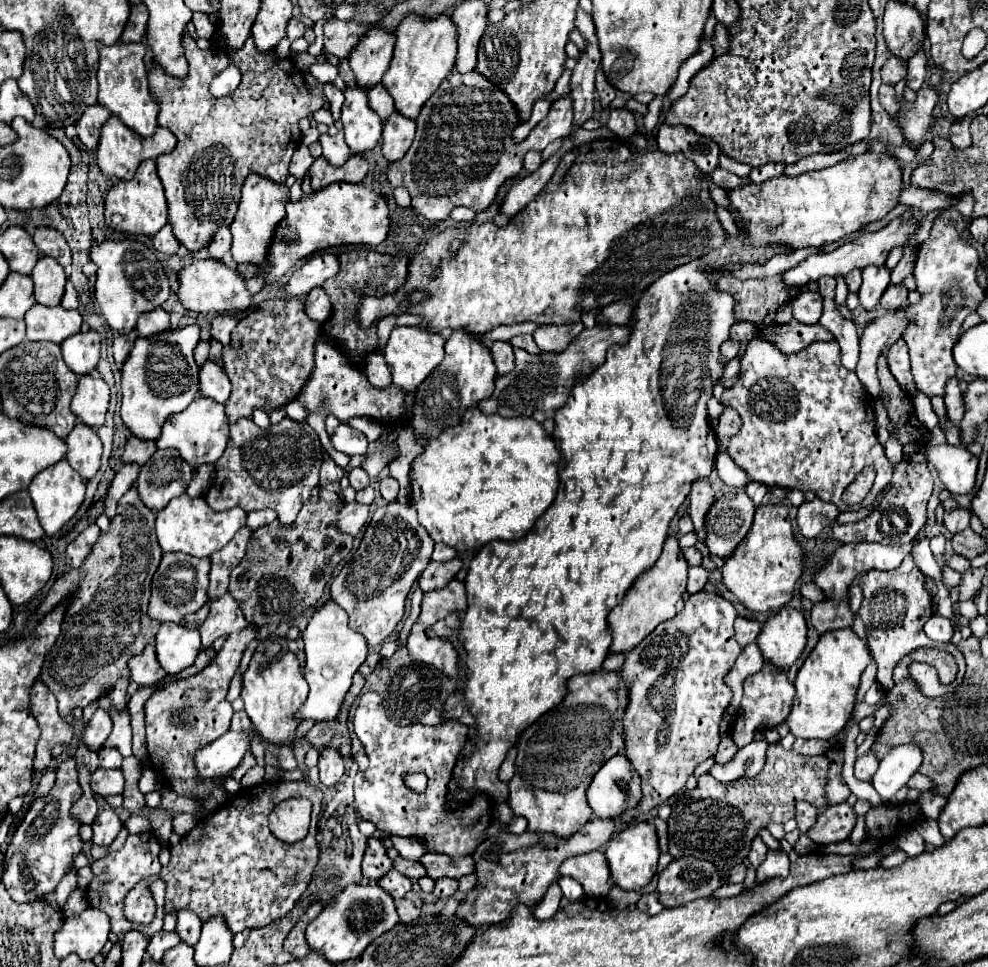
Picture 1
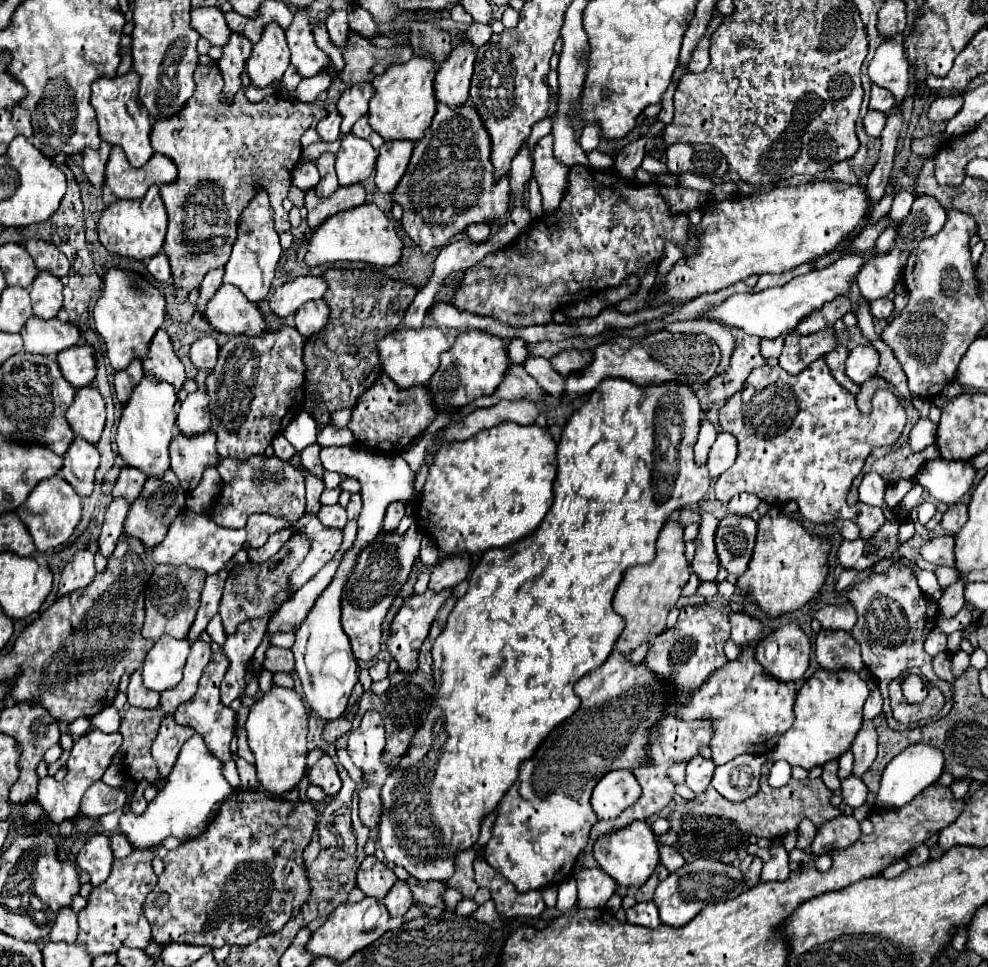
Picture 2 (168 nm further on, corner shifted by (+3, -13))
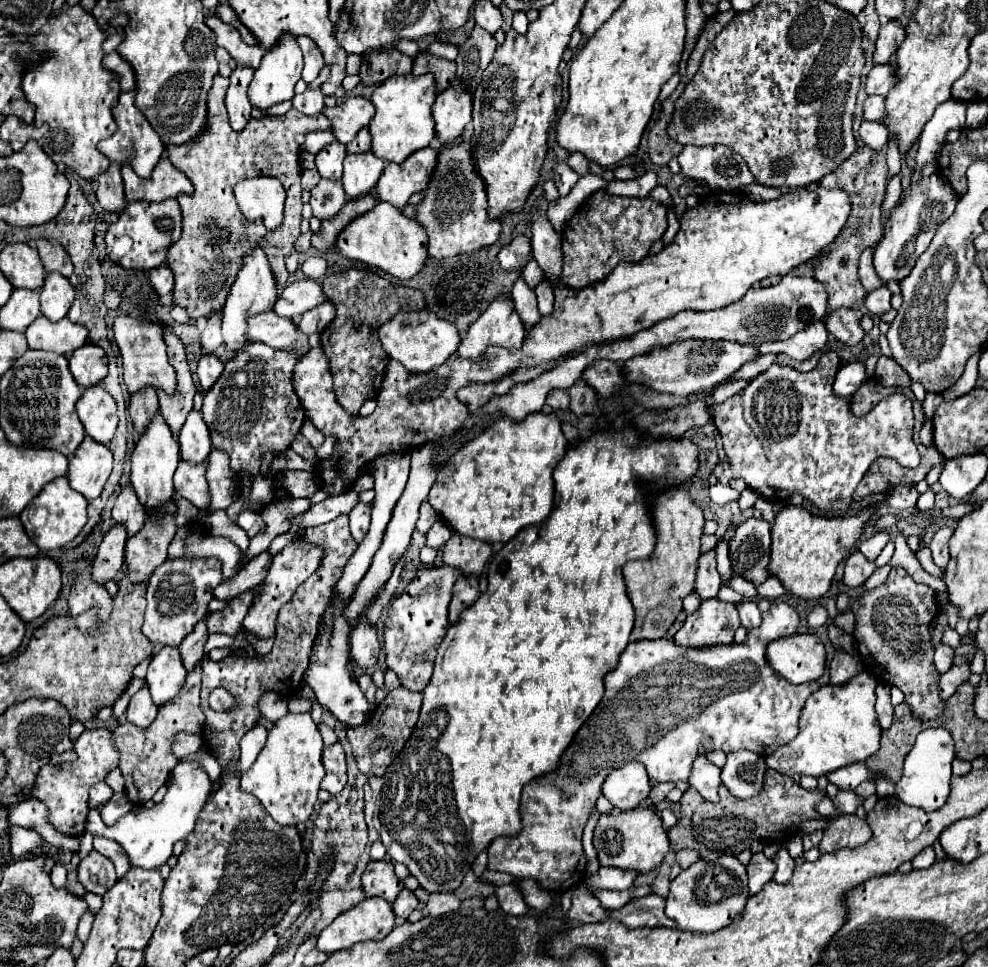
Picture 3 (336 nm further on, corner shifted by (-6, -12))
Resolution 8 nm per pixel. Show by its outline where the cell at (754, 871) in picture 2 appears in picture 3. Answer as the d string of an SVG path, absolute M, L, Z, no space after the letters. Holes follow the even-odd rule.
M757 852L747 864L747 874L749 874L749 892L757 894L773 878L775 864L763 852Z

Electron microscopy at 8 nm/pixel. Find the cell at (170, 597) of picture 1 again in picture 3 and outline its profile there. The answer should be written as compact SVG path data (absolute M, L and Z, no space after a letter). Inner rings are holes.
M197 558L193 562L187 560L167 560L163 562L149 578L147 584L147 610L145 610L145 624L143 634L155 642L155 644L167 644L167 646L179 646L183 638L193 630L193 626L205 616L209 602L213 600L215 588L221 584L221 566L215 558Z

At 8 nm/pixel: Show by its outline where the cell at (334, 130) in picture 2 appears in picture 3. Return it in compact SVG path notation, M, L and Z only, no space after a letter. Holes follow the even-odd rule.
M333 140L329 146L325 146L323 150L319 150L315 154L315 164L317 170L323 178L331 178L331 180L339 180L341 172L343 172L343 160L347 156L347 148Z

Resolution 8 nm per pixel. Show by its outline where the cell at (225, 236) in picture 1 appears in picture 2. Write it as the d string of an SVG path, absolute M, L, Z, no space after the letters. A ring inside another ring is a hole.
M214 269L210 271L204 281L202 281L202 287L200 287L200 297L196 301L196 313L204 317L204 311L206 311L206 303L212 299L214 291L218 289L218 285L222 285L222 275L224 275L224 269Z

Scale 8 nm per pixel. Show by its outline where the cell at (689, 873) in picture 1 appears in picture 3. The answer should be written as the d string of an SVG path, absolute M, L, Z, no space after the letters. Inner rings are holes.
M721 856L717 862L699 860L671 882L665 914L677 922L679 930L717 932L741 914L747 898L747 870L735 856Z

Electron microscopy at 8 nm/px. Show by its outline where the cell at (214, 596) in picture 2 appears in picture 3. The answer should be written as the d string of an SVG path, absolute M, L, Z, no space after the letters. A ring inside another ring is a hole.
M207 612L205 618L195 626L195 630L179 644L181 658L183 658L183 666L187 668L187 672L203 658L203 648L205 648L207 636L209 636L209 630L207 630L209 614L211 614L211 612Z

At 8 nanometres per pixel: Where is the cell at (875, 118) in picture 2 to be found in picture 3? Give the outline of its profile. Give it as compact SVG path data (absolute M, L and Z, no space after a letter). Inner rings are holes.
M863 122L859 128L859 134L863 138L863 142L867 146L871 146L873 150L883 150L883 146L887 146L889 134L887 134L887 126L883 122Z

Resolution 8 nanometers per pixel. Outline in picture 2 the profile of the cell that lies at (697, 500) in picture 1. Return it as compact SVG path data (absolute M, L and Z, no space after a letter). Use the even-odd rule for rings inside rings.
M704 513L702 521L700 521L700 533L694 541L696 555L690 565L702 583L714 581L716 573L718 573L718 557L716 557L716 545L714 545L716 527L718 527L718 519L710 513Z

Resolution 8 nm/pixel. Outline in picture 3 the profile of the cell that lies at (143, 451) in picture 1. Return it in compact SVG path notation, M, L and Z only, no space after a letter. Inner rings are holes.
M125 486L119 492L117 502L113 506L113 518L127 526L129 536L137 534L141 530L141 526L147 518L147 512L145 512L145 506L141 504L141 500L135 496L133 486Z

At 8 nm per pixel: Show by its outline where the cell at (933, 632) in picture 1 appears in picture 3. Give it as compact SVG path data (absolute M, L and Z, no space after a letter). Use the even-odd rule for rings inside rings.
M939 642L937 648L935 648L935 666L937 666L937 670L939 672L949 670L951 662L953 662L953 648L943 644L943 642Z

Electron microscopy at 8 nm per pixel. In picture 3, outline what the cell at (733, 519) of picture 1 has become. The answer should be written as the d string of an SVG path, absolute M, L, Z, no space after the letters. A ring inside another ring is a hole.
M747 518L739 524L735 538L731 540L731 564L733 572L755 586L763 584L769 562L769 546L771 546L771 524L757 518Z

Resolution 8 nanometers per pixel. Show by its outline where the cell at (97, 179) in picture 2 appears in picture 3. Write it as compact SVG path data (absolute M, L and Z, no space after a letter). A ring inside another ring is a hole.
M111 162L111 166L99 174L97 178L97 200L109 212L121 212L125 206L123 194L123 180L121 180L121 164Z

